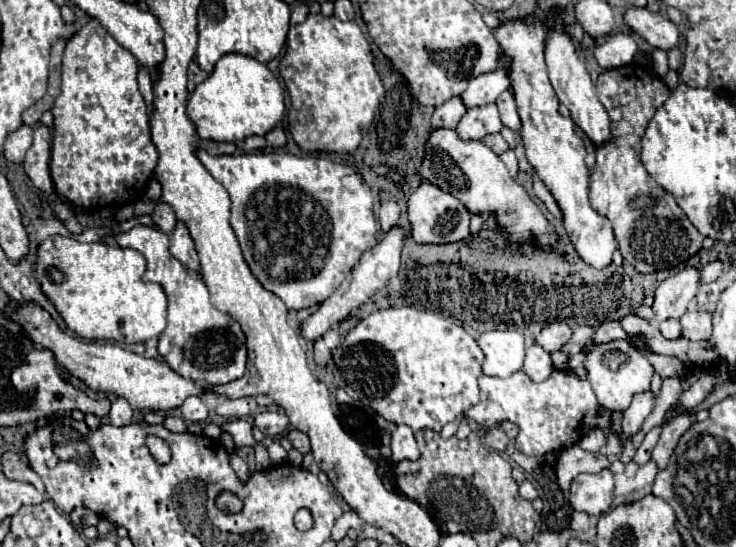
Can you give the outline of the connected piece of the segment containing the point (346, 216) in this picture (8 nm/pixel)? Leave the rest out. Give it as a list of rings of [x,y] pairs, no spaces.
[[[198,145],[196,157],[230,193],[230,223],[252,273],[268,291],[276,293],[288,309],[304,309],[324,303],[358,263],[362,253],[372,249],[378,241],[378,221],[374,217],[370,187],[362,183],[354,169],[332,163],[328,156],[294,157],[277,151],[212,157],[202,145]]]

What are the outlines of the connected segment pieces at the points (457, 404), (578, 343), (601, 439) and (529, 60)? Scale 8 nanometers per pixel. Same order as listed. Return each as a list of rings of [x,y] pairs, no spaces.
[[[390,307],[370,313],[352,331],[346,333],[340,349],[334,353],[334,383],[364,407],[372,407],[384,419],[396,425],[408,425],[412,431],[440,431],[446,423],[464,415],[478,399],[478,377],[482,375],[482,349],[462,323],[444,319],[438,313],[416,307]]]
[[[580,325],[580,327],[576,327],[576,329],[572,331],[570,341],[564,345],[564,353],[566,353],[566,355],[578,353],[578,351],[592,339],[594,331],[596,331],[596,327],[592,327],[592,325]]]
[[[592,429],[592,431],[588,431],[588,433],[578,441],[578,445],[580,445],[584,451],[590,451],[592,455],[602,453],[604,443],[606,443],[606,437],[604,437],[604,433],[602,433],[600,429]]]
[[[510,21],[494,31],[502,51],[510,55],[510,79],[514,97],[518,103],[518,115],[522,119],[520,137],[526,149],[526,157],[534,167],[540,181],[554,195],[560,211],[564,213],[564,229],[578,251],[578,255],[594,269],[604,269],[612,263],[612,253],[618,243],[612,233],[612,223],[604,215],[598,215],[590,207],[588,199],[588,169],[586,169],[586,145],[574,133],[574,123],[558,113],[558,97],[550,85],[544,63],[544,41],[548,25],[534,25],[526,21]]]

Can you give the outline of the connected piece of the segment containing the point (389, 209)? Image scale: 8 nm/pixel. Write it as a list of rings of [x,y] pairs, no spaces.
[[[386,201],[386,203],[382,203],[380,213],[378,213],[382,233],[386,233],[394,223],[398,223],[398,217],[400,217],[400,205],[398,205],[396,201]]]

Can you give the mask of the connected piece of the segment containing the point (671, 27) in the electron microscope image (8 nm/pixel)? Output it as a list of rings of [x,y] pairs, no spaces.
[[[630,7],[624,13],[624,25],[656,49],[668,51],[680,45],[680,33],[676,25],[670,19],[646,7]]]

